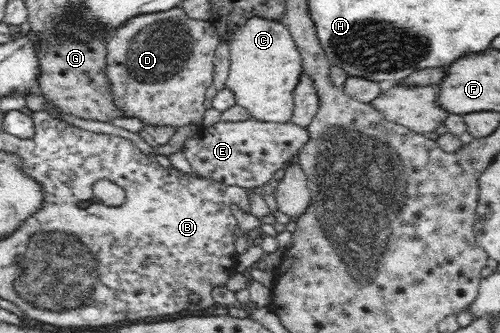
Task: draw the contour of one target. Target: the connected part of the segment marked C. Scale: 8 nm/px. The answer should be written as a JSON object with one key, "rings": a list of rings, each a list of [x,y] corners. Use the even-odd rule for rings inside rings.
{"rings":[[[252,17],[233,35],[226,87],[253,118],[264,122],[289,122],[294,109],[294,91],[300,84],[304,65],[297,45],[281,20]]]}

